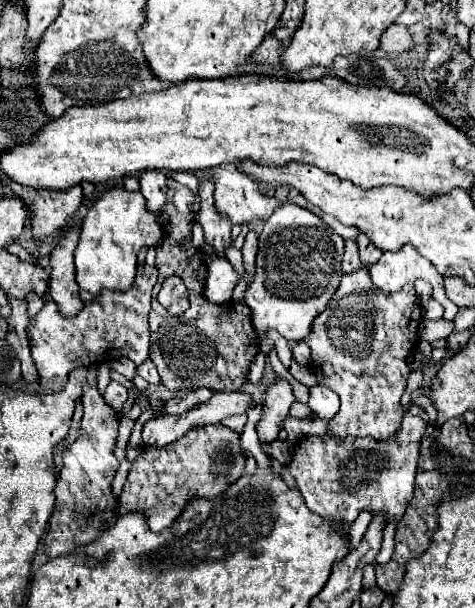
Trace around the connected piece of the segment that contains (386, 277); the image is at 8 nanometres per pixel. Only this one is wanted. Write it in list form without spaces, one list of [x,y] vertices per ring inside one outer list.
[[[409,244],[397,252],[383,252],[381,260],[377,264],[369,266],[369,276],[377,290],[389,292],[389,294],[401,290],[409,282],[423,278],[423,280],[431,282],[431,286],[435,288],[435,298],[445,308],[445,314],[443,314],[445,320],[453,320],[459,310],[445,296],[445,288],[443,288],[445,278],[437,272],[437,268],[433,268],[433,264],[429,260],[425,260]]]

